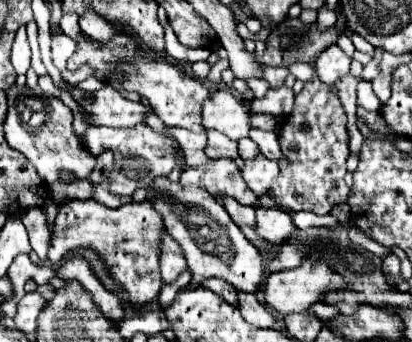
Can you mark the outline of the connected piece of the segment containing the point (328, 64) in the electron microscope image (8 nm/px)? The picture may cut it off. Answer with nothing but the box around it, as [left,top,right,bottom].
[315,45,351,85]

